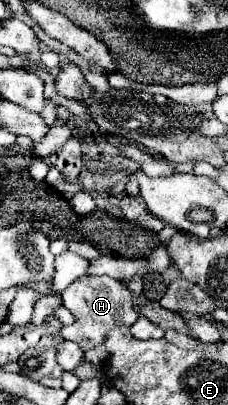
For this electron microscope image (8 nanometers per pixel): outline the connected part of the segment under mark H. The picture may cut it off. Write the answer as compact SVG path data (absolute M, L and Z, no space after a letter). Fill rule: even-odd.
M82 277L76 279L64 293L62 293L64 307L72 311L76 323L62 329L62 337L78 343L82 349L90 349L104 341L104 335L110 327L116 325L132 325L138 319L138 309L134 305L132 293L126 285L112 277Z

